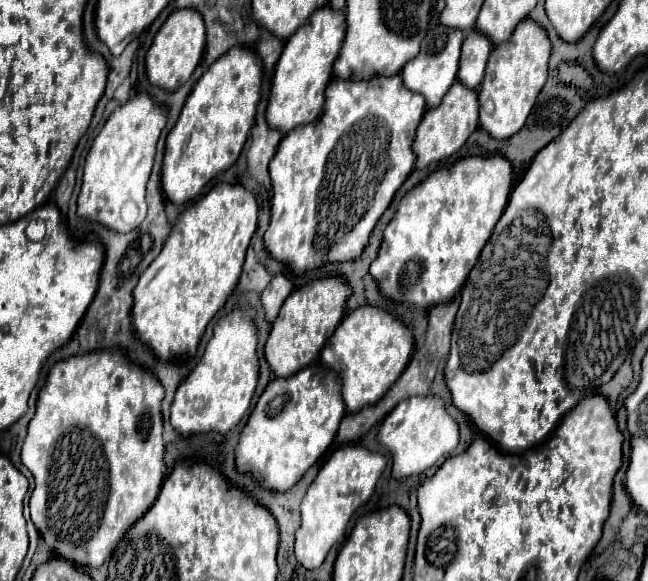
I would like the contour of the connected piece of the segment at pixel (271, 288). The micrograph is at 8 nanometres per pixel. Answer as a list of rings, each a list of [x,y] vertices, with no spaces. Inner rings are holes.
[[[276,275],[270,285],[262,291],[262,305],[266,311],[266,319],[272,323],[284,303],[284,299],[292,293],[292,283],[286,279],[286,275]]]

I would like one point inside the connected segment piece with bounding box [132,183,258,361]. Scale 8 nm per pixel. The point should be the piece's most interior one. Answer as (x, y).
(188, 283)

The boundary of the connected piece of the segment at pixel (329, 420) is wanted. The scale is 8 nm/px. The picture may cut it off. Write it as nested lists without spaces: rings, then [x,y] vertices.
[[[310,365],[294,377],[272,379],[240,433],[236,445],[238,471],[254,473],[266,489],[290,489],[330,447],[344,413],[340,379],[322,365]]]

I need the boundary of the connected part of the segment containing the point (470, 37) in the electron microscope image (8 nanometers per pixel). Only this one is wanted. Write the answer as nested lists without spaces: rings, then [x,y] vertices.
[[[472,29],[466,33],[464,45],[462,45],[462,57],[460,57],[460,69],[458,69],[458,79],[470,87],[470,89],[478,89],[478,85],[482,83],[484,77],[484,67],[488,61],[488,55],[492,51],[492,41]]]

